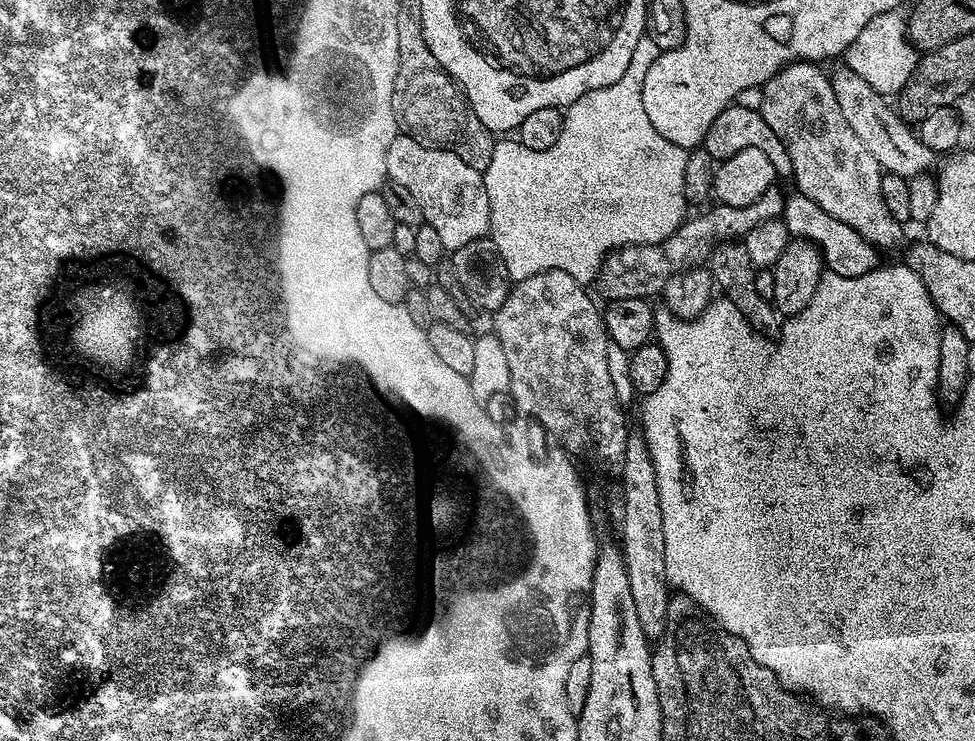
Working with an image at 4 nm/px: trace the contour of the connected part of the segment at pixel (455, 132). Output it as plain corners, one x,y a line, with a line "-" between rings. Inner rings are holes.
443,68
438,72
424,72
424,76
416,76
416,80
412,80
408,96
404,96
403,121
412,128
412,136
419,144
432,148
448,148
451,136
480,136
481,145
493,143
493,133
485,124
474,113
464,112
466,103
464,93

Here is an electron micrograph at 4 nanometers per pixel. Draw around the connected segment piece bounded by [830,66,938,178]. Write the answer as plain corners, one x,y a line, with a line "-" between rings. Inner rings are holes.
847,66
831,69
830,79
834,98
842,110
842,118
846,118
850,130
858,134
858,142
863,142
866,150
874,154
874,162
878,162
884,172
911,178
929,171
928,167
938,160
937,153
932,152
930,146
921,142
913,129
912,132
908,129
911,128
909,121
903,120
899,111
893,105
891,108
888,105
891,103
882,94
878,94
878,90
870,86
870,82
854,74
854,70

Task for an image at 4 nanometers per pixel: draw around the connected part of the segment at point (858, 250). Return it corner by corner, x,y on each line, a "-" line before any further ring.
799,194
789,195
782,219
788,228
789,237
809,240
817,248
827,271
842,274
842,278
858,278
864,272
872,272
878,267
878,249
869,240
862,238
854,226
846,226
846,222
838,222
838,218
826,214
818,202
810,202
810,198

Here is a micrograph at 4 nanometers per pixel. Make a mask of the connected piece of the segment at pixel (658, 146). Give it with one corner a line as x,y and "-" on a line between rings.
646,34
634,46
634,54
630,58
630,66
626,66
626,74
618,78
618,82
610,82
610,86
602,86
602,90
590,90
582,94
574,103
569,104
564,112
564,125
562,134
558,134
558,142
550,146
550,150
530,150
522,146
519,139
500,138
494,143
494,154
486,157
486,163
483,165
484,185
486,186
486,198
490,202
490,226
488,231
490,239
494,246
498,246
498,254
502,254
502,262
506,262
509,281
524,280
527,276
533,276
539,272
545,272
551,268
557,268
563,272
569,271
572,264
572,251
583,242
586,247
604,248
611,250
622,248
626,244
661,244
667,240
674,231
672,219
676,216
676,208
689,207
687,198
684,196
684,157
685,149
674,146
674,142
666,142
654,126
650,126
650,118
646,118
646,110
642,106
642,82
646,78
646,70
660,57
661,50
654,46
654,42

